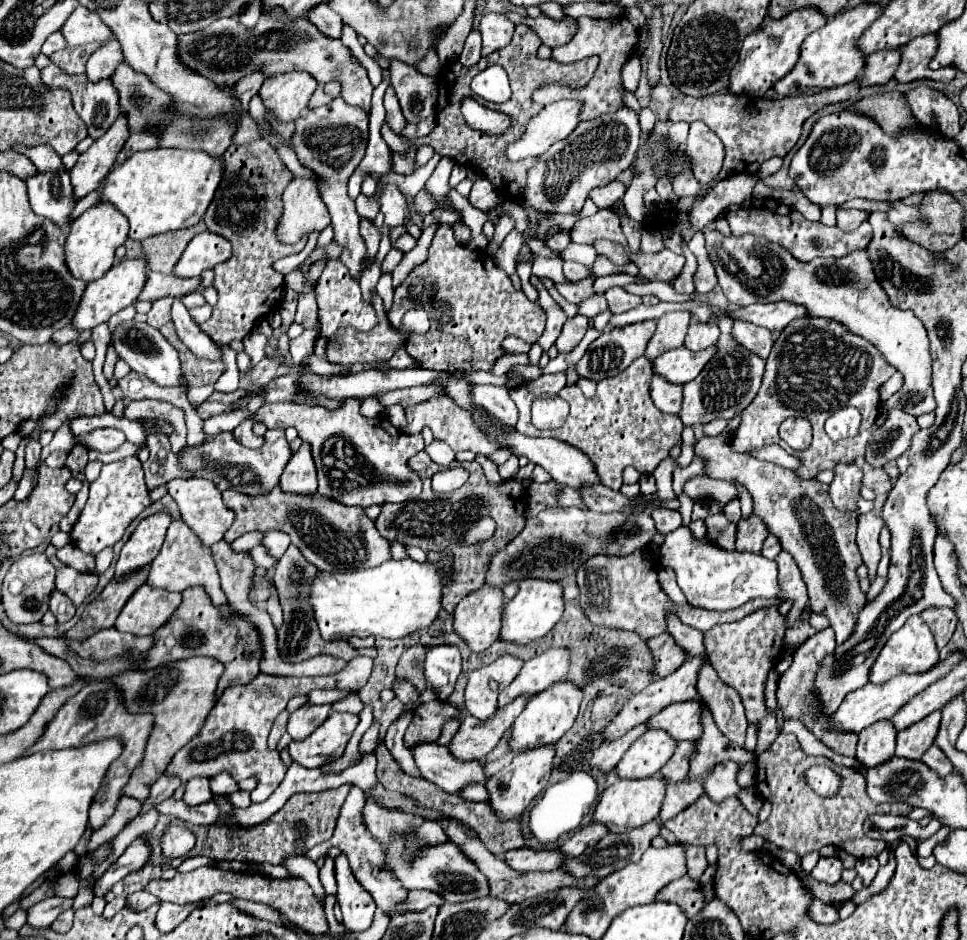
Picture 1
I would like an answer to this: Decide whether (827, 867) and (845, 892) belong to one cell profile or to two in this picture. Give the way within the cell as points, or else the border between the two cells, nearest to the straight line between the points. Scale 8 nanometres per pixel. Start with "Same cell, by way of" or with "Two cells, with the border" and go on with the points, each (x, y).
Two cells, with the border (810, 873), (810, 875), (815, 880), (821, 882), (837, 883), (841, 881)

